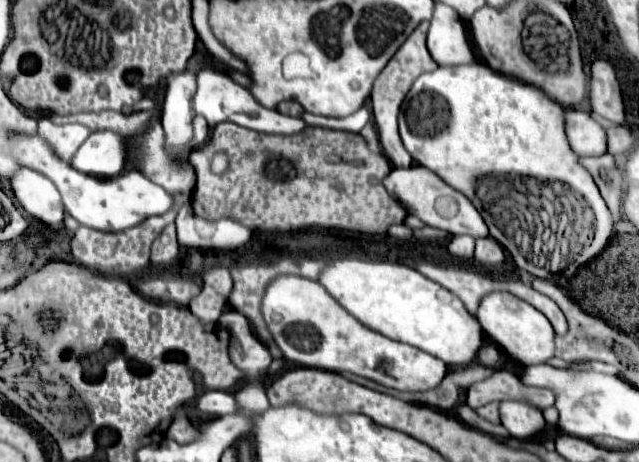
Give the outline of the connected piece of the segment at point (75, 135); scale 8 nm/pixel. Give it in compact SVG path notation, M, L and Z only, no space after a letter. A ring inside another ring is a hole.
M41 116L39 134L53 148L53 152L63 162L69 164L75 150L85 142L85 138L91 134L91 130L81 124L55 124L47 116Z

